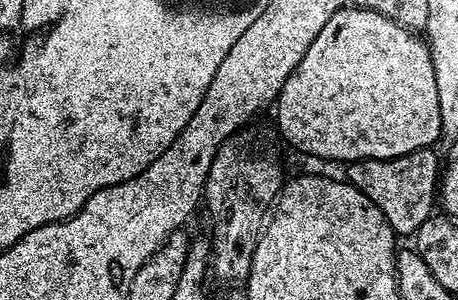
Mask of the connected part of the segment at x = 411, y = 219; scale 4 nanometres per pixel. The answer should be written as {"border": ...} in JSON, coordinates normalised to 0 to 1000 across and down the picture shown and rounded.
{"border":[[[930,490],[902,510],[884,510],[884,523],[856,530],[784,530],[755,560],[753,593],[769,610],[841,723],[865,787],[904,787],[919,750],[952,700],[954,640],[963,607],[963,530],[950,520],[943,493]]]}

